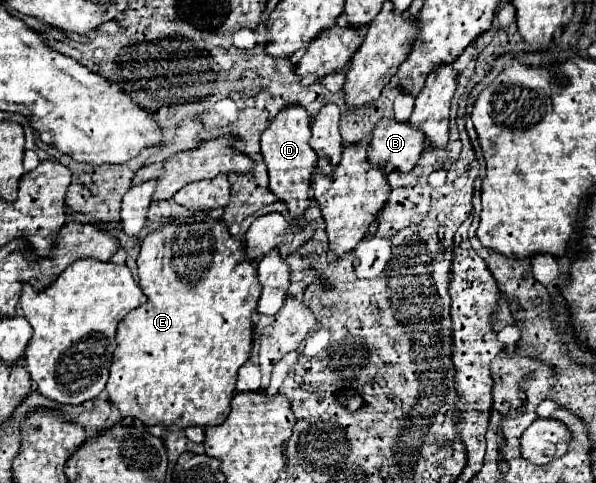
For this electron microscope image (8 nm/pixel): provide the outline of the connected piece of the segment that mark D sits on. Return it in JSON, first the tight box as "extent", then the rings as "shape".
{"extent":[262,106,316,218],"shape":[[[302,106],[284,108],[272,124],[262,132],[262,156],[270,172],[268,188],[286,202],[292,218],[302,218],[304,210],[310,206],[310,184],[316,168],[316,152],[310,148],[310,116]]]}

